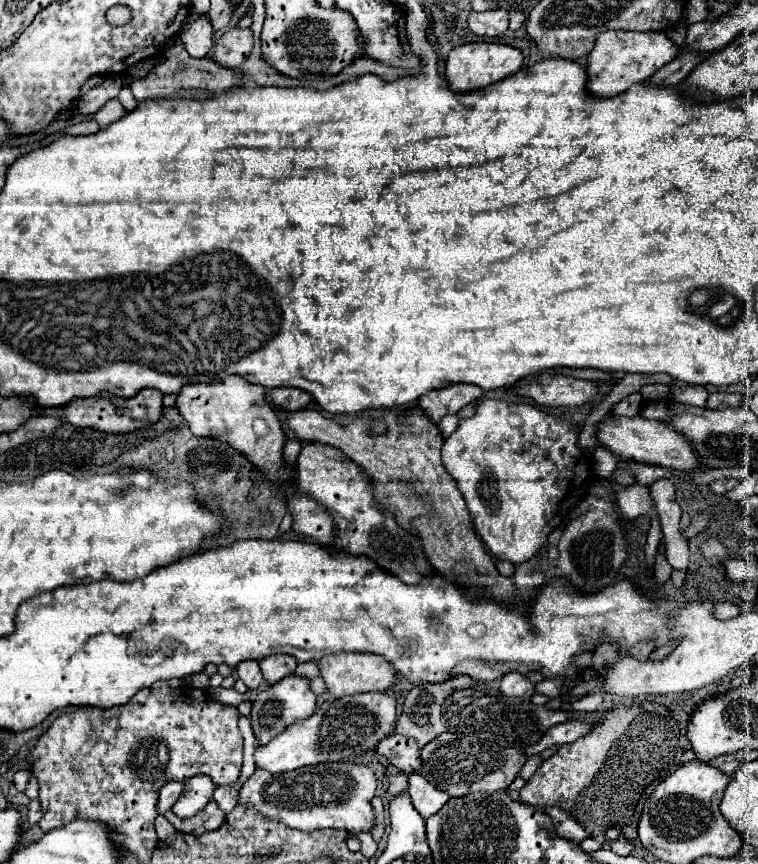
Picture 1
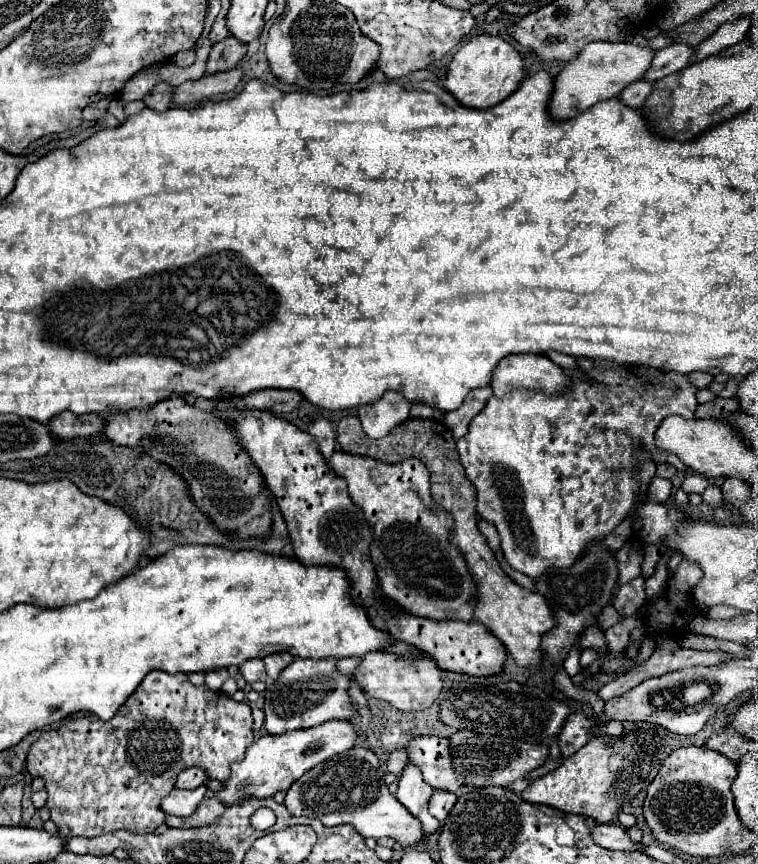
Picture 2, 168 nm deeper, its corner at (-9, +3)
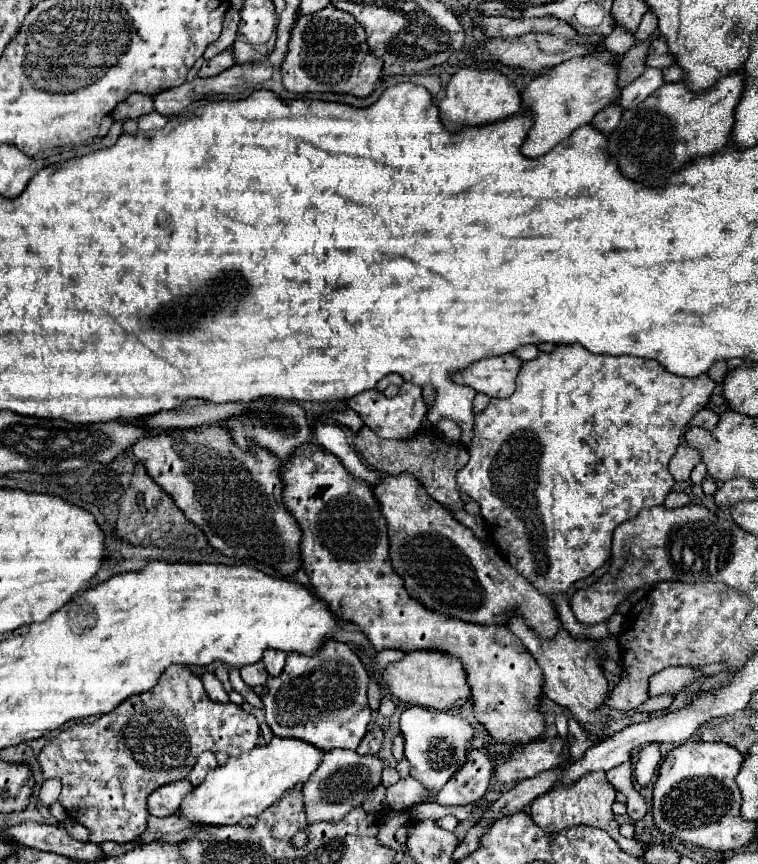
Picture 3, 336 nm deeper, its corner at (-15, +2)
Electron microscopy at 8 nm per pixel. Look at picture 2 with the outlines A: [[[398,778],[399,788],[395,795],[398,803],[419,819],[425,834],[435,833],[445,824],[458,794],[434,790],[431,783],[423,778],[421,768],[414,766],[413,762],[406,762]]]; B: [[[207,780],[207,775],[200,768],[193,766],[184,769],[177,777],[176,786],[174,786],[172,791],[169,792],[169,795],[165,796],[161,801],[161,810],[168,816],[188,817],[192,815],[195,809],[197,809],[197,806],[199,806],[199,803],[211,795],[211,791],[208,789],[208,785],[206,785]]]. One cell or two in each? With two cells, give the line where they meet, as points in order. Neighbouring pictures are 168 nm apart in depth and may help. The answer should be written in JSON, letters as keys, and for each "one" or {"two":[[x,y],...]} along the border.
{"A":{"two":[[433,789],[428,800],[428,809],[440,825]]},"B":{"two":[[205,784],[200,784],[191,789],[175,786]]}}

